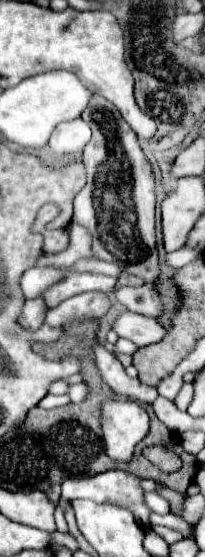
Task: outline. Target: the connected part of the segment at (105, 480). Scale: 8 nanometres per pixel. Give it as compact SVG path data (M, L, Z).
M110 470L96 476L68 478L62 484L62 498L90 498L98 504L112 504L126 508L134 514L136 522L144 528L150 528L152 510L144 502L140 476L134 476L124 470Z

